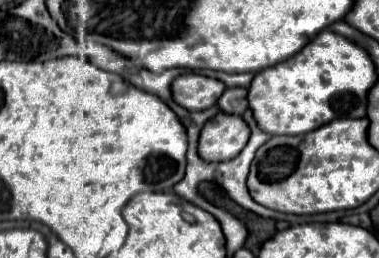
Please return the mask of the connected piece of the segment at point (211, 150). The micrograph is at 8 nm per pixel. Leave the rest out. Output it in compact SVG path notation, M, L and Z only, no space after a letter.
M217 113L209 119L199 135L199 155L209 163L229 161L247 145L249 127L239 115Z

